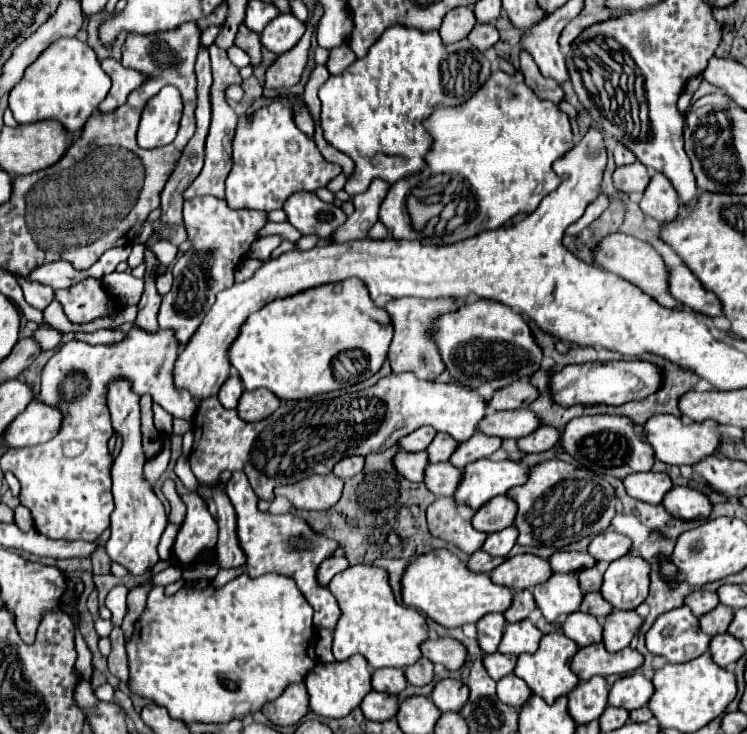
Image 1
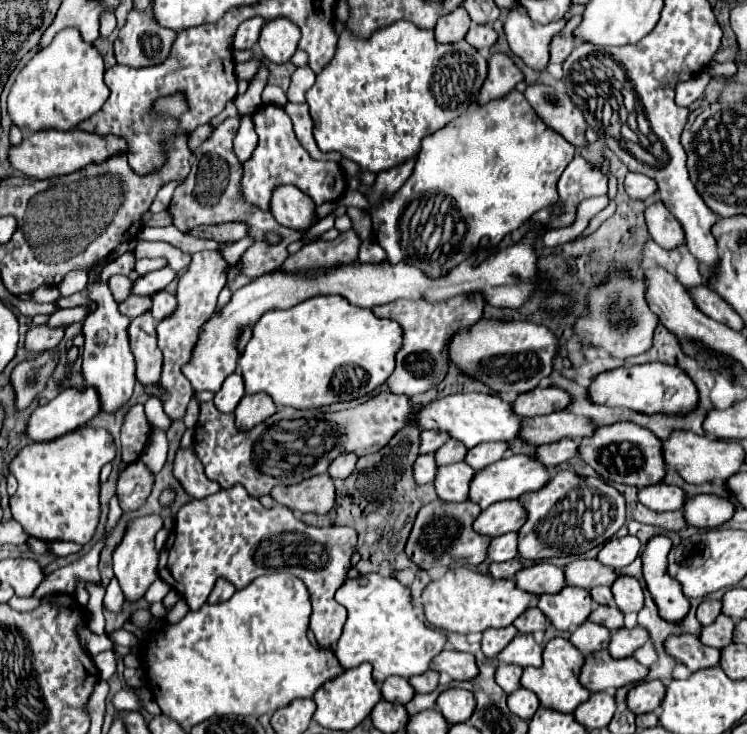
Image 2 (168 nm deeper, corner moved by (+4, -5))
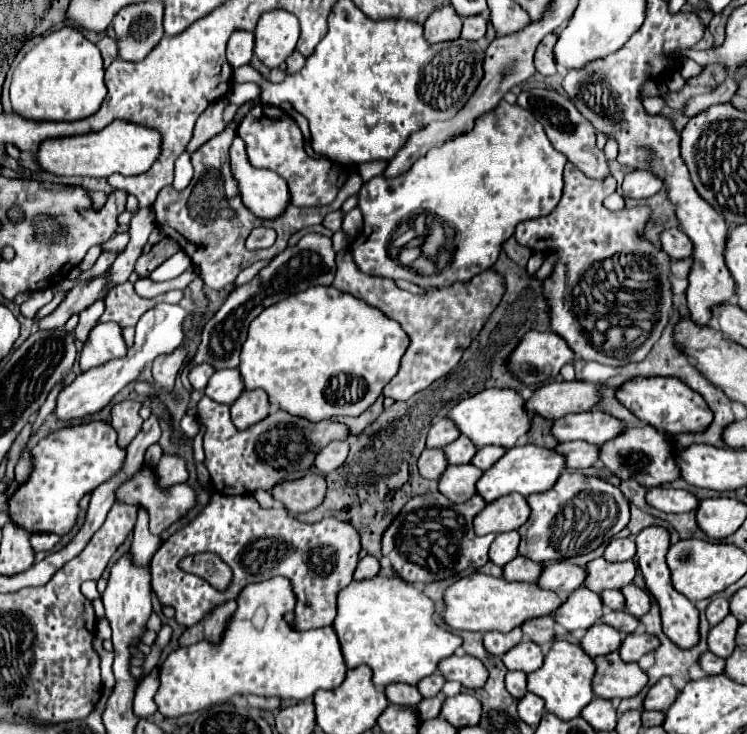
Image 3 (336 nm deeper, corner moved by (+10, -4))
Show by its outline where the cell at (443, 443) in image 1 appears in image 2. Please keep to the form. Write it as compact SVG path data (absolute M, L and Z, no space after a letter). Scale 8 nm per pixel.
M453 438L435 452L435 460L437 460L439 466L463 462L465 456L467 456L467 446L463 442L459 442L459 440L453 440Z

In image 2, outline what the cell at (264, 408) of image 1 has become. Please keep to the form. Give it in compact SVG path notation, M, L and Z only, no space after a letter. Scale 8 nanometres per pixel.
M245 394L235 410L235 424L239 430L251 430L253 426L261 424L269 416L275 414L275 404L271 396L259 394Z

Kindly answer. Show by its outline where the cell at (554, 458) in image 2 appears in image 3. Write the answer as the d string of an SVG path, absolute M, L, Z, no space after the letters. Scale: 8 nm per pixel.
M567 441L555 447L559 455L565 455L565 465L571 469L583 469L597 463L597 445L585 441Z

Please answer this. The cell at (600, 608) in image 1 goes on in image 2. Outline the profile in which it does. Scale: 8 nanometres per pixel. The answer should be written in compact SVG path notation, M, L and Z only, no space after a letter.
M597 606L595 612L589 616L589 620L607 626L611 632L623 628L623 612L619 612L617 606Z

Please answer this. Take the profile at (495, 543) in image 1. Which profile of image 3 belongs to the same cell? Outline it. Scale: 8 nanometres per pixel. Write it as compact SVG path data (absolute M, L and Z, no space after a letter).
M507 531L507 533L499 533L495 537L495 541L489 547L489 559L495 565L505 565L511 559L517 557L517 545L519 545L519 533L517 531Z

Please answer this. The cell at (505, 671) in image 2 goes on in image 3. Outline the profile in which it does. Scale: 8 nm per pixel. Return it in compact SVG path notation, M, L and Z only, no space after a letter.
M507 671L507 675L505 675L505 687L515 699L525 695L525 685L527 685L525 677L527 675L523 671Z

